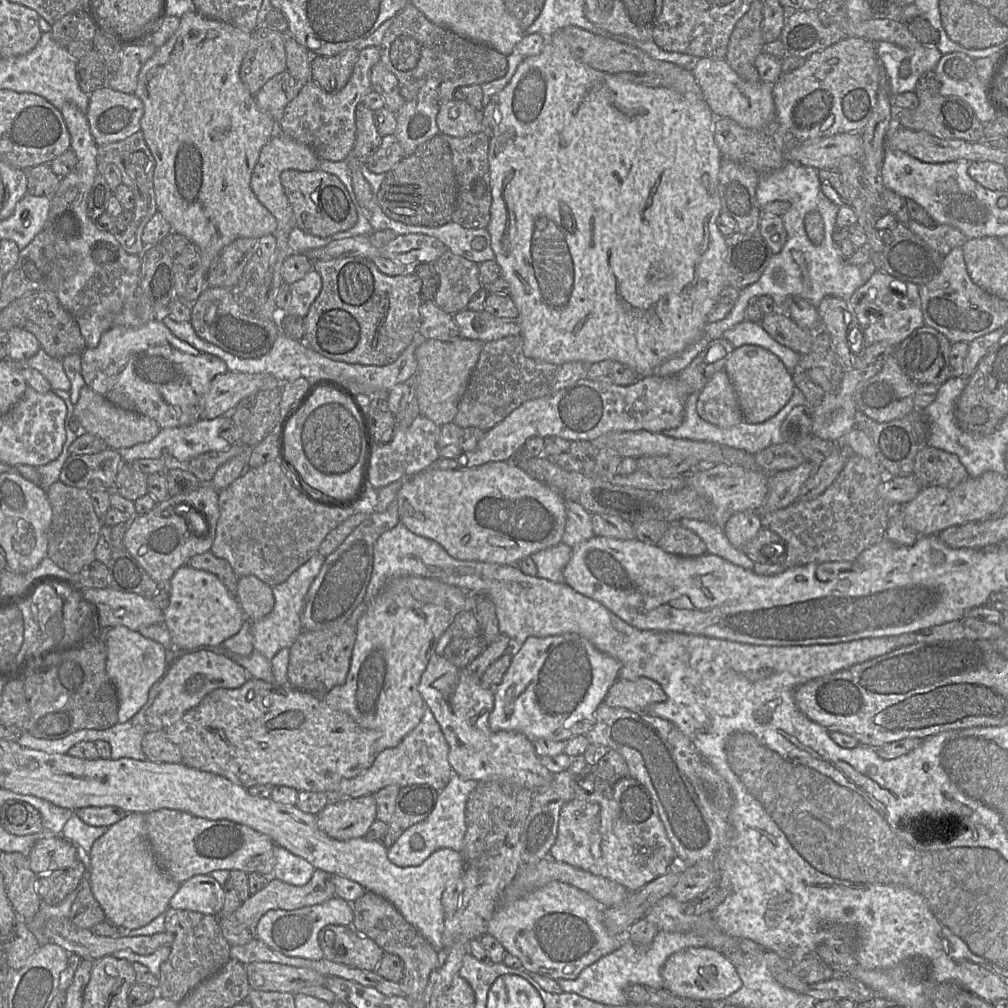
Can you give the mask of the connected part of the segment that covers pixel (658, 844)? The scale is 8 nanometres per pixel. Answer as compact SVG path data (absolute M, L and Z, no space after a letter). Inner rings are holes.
M585 766L574 776L574 795L561 808L557 838L549 856L617 882L635 893L666 874L677 854L647 788L631 777L603 778L598 767Z

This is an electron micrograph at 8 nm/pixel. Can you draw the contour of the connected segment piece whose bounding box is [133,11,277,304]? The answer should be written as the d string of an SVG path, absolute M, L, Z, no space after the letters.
M197 11L185 13L180 17L179 27L174 34L158 47L153 56L142 66L138 75L137 87L133 93L144 104L144 114L140 125L146 145L155 160L153 186L157 209L170 224L172 232L182 234L200 249L201 262L199 268L188 278L185 302L189 304L194 304L204 288L207 287L207 277L211 263L225 246L238 238L259 239L266 235L274 235L277 228L276 219L259 202L250 187L252 172L259 159L260 151L277 133L276 122L269 114L258 107L255 96L250 93L240 78L240 67L249 48L250 40L250 31L239 29L223 21L204 17Z

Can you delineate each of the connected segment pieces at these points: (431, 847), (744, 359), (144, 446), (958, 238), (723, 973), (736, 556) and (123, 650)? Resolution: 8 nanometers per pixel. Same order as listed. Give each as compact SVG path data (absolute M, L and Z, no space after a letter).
M453 774L447 786L439 792L435 808L423 821L407 829L388 849L389 860L399 867L421 865L435 851L448 848L461 851L466 832L465 807L467 799L477 787L475 780Z
M745 344L734 348L725 366L739 402L744 420L761 423L776 415L790 400L794 391L792 375L782 361L769 350Z
M221 415L214 419L199 419L192 425L173 428L161 428L160 432L151 441L139 443L132 447L121 448L117 452L124 462L135 459L159 459L164 454L172 455L180 463L187 463L192 458L210 451L227 451L231 444L219 435L219 428L228 415Z
M910 219L908 228L937 251L943 258L952 249L962 247L967 240L966 236L959 229L946 224L938 224L933 228L928 228Z
M690 947L671 955L662 968L663 988L693 1000L725 1000L742 986L735 966L711 947Z
M681 519L680 521L683 526L700 537L706 547L706 554L719 556L746 570L753 571L754 561L730 543L723 528L699 520Z
M121 625L104 628L101 635L107 646L106 672L115 684L119 696L118 722L125 723L145 705L150 688L166 673L166 649L138 631Z

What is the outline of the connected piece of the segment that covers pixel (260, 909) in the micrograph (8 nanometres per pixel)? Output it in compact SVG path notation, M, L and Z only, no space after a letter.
M315 869L310 881L303 886L294 886L275 877L270 877L267 885L247 900L239 908L226 916L220 916L219 925L224 938L229 945L245 945L256 939L256 927L260 918L270 910L296 910L307 906L322 904L335 895L335 886L331 881L332 875L326 871Z

